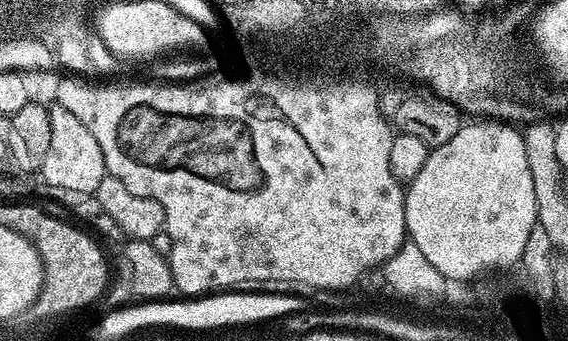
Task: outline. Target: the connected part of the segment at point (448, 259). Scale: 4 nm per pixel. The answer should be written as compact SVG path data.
M477 119L472 123L474 125L462 124L460 131L452 139L447 139L447 143L430 148L427 163L423 163L423 171L419 171L419 175L415 175L415 179L408 182L405 189L405 232L408 240L413 241L414 245L419 247L424 258L443 276L470 282L482 275L492 274L491 265L505 265L506 262L513 261L514 257L517 257L517 254L521 252L521 246L525 243L526 234L534 233L530 225L538 223L535 188L531 181L531 170L527 165L527 153L524 151L522 130L512 124L492 119Z

